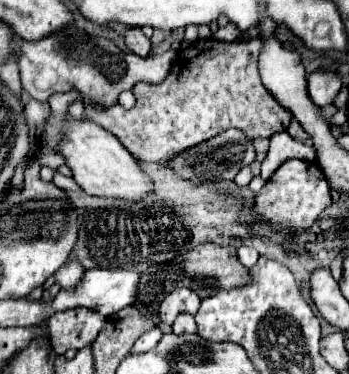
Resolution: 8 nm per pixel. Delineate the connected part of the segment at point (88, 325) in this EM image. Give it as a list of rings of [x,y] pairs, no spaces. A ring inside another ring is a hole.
[[[72,308],[56,312],[48,320],[50,342],[54,350],[62,356],[70,348],[80,350],[92,344],[104,324],[106,318],[90,308]]]

